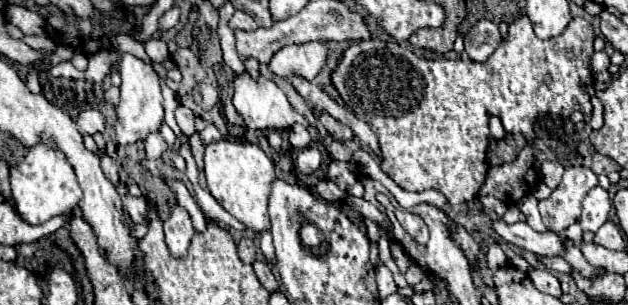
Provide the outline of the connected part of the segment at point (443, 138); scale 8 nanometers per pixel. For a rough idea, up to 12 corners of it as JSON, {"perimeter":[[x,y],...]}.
{"perimeter":[[528,16],[486,62],[350,44],[330,80],[382,170],[452,206],[484,184],[488,120],[534,142],[592,114],[594,30]]}

